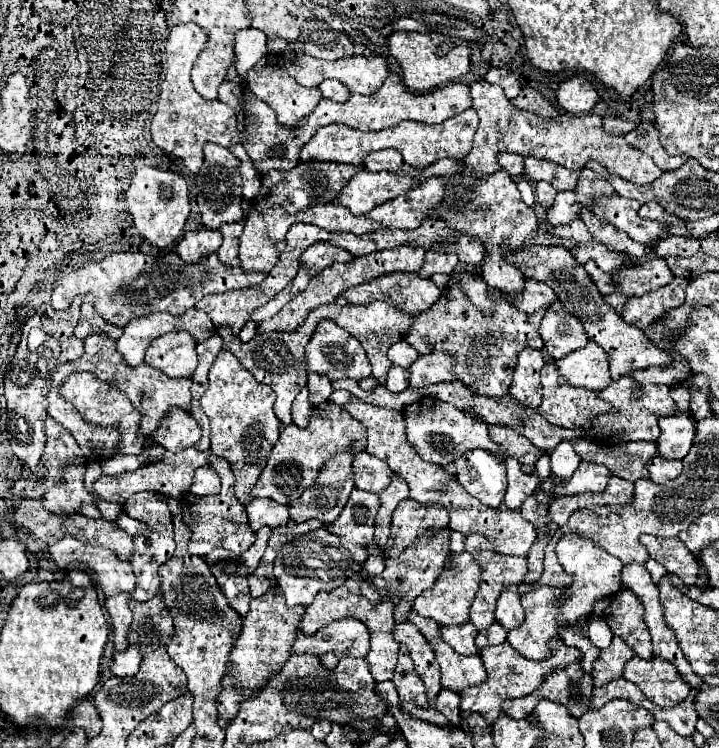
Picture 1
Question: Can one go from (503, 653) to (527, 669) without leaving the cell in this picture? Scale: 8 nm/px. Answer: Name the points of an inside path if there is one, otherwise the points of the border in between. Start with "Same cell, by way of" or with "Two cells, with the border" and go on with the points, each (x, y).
Same cell, by way of (515, 661)

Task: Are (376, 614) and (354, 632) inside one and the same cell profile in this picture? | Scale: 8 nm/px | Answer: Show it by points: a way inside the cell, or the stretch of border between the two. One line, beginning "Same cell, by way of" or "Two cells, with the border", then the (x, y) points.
Two cells, with the border (315, 634), (329, 623), (346, 618), (358, 619), (367, 626), (370, 635), (369, 653), (367, 653), (365, 658)

